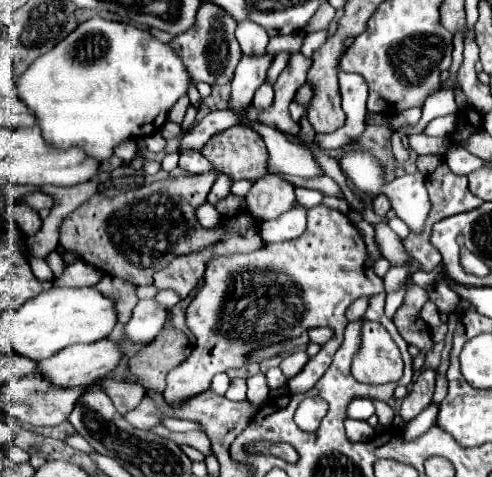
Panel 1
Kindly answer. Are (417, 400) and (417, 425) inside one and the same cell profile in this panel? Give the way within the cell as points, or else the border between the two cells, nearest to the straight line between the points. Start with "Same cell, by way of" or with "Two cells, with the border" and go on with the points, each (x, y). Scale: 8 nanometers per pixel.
Two cells, with the border (408, 423), (432, 403)

